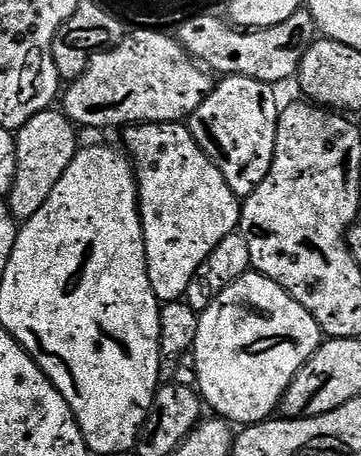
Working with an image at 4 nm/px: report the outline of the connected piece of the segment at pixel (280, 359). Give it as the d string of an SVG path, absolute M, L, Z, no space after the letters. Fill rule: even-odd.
M251 269L199 317L198 337L190 352L196 358L194 383L201 400L232 425L273 418L292 379L322 342L320 326L299 301L282 285Z

